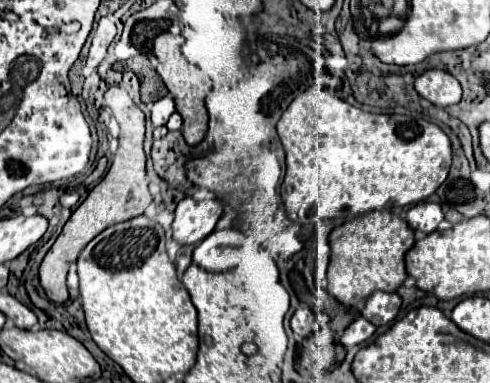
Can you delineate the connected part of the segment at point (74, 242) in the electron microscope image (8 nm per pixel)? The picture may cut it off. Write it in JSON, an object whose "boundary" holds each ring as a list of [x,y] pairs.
{"boundary":[[[120,86],[108,88],[104,98],[112,108],[114,118],[120,124],[120,136],[118,136],[120,148],[116,150],[112,166],[106,172],[106,176],[90,190],[88,198],[72,212],[62,234],[56,238],[54,246],[48,250],[48,254],[40,264],[40,284],[46,296],[58,304],[64,304],[70,298],[66,288],[66,274],[68,274],[66,268],[70,262],[78,260],[86,244],[108,226],[144,214],[144,210],[152,204],[152,194],[148,190],[148,178],[146,178],[146,154],[142,146],[144,144],[144,112],[134,104],[128,92]]]}

